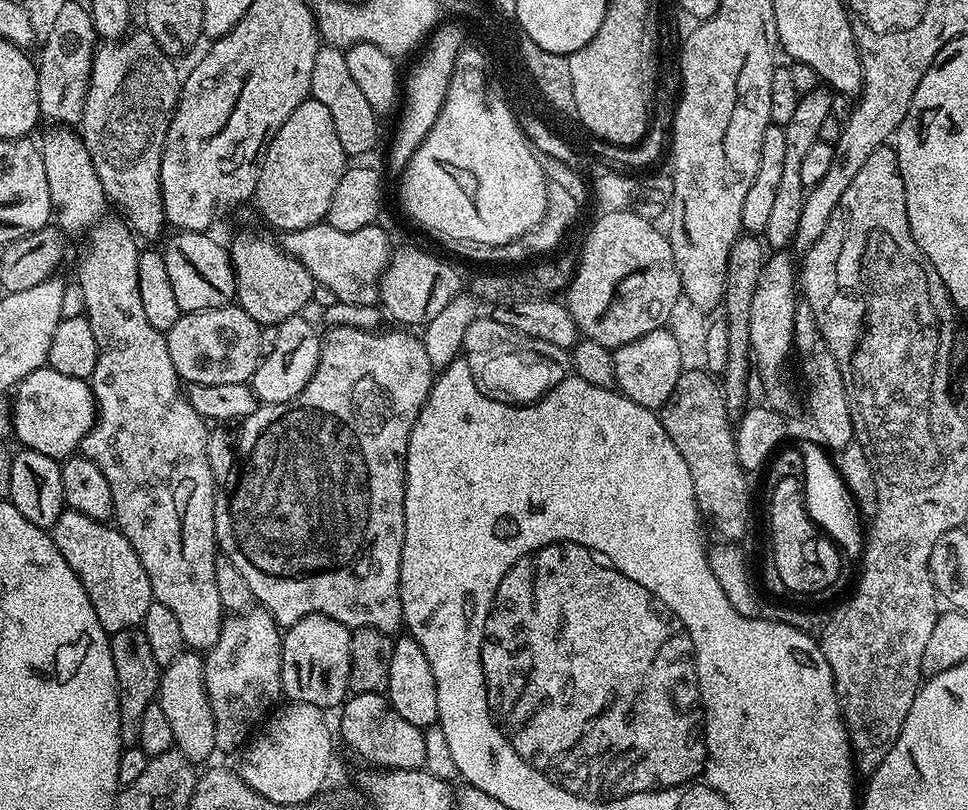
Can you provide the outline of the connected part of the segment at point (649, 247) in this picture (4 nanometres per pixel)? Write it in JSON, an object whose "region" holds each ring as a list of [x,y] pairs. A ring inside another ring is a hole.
{"region":[[[636,210],[601,211],[598,216],[584,240],[584,249],[579,249],[576,273],[566,289],[566,305],[581,337],[602,342],[602,346],[615,350],[626,342],[634,342],[634,338],[642,338],[642,334],[650,334],[650,330],[665,327],[674,302],[682,295],[682,289],[670,242],[661,229],[659,232]]]}

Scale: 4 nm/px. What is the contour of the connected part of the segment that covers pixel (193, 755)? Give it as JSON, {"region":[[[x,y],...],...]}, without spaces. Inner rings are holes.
{"region":[[[185,650],[170,662],[160,674],[158,703],[166,714],[172,731],[172,742],[186,758],[193,762],[208,760],[216,752],[214,742],[214,714],[204,689],[204,662],[195,651]]]}

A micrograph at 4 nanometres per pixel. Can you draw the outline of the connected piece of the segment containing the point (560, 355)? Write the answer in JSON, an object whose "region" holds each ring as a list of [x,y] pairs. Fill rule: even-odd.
{"region":[[[491,315],[483,316],[472,320],[470,326],[466,326],[462,345],[462,358],[468,363],[470,374],[482,394],[501,400],[503,404],[534,404],[573,371],[572,357],[565,349],[554,346],[551,342],[542,342],[542,338],[530,338],[518,330],[510,330],[510,326],[502,326],[502,322],[498,322]]]}

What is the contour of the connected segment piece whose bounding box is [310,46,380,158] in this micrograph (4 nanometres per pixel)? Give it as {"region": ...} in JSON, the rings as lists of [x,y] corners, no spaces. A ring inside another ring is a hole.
{"region":[[[322,46],[314,54],[314,72],[310,74],[311,99],[322,102],[334,118],[334,130],[338,130],[338,139],[342,141],[342,150],[350,158],[364,158],[364,155],[376,144],[380,136],[378,113],[370,110],[370,102],[354,82],[350,69],[346,67],[344,52],[336,46]],[[360,156],[360,157],[356,157]]]}

